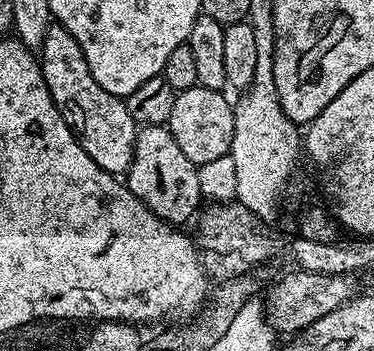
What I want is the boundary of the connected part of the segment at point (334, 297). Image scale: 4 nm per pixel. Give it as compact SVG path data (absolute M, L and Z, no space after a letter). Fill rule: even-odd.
M300 269L284 275L273 287L269 299L265 303L265 313L273 329L278 334L295 335L302 332L319 318L330 311L343 306L355 296L358 296L358 278L352 274L341 276L317 275L315 272L305 272Z

